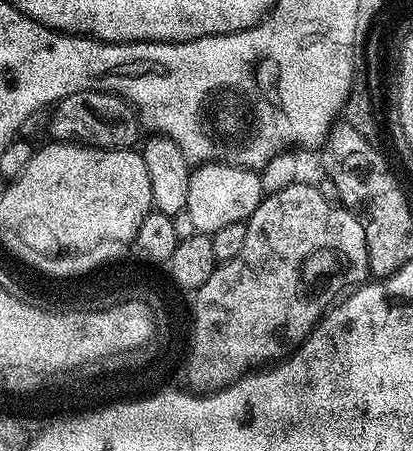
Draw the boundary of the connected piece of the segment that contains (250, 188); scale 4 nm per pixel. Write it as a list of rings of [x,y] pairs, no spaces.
[[[203,163],[189,176],[187,205],[184,211],[191,217],[194,232],[211,236],[227,225],[244,223],[251,217],[251,213],[255,213],[255,209],[261,204],[262,198],[261,176],[256,170],[247,167],[232,167],[230,163]]]

